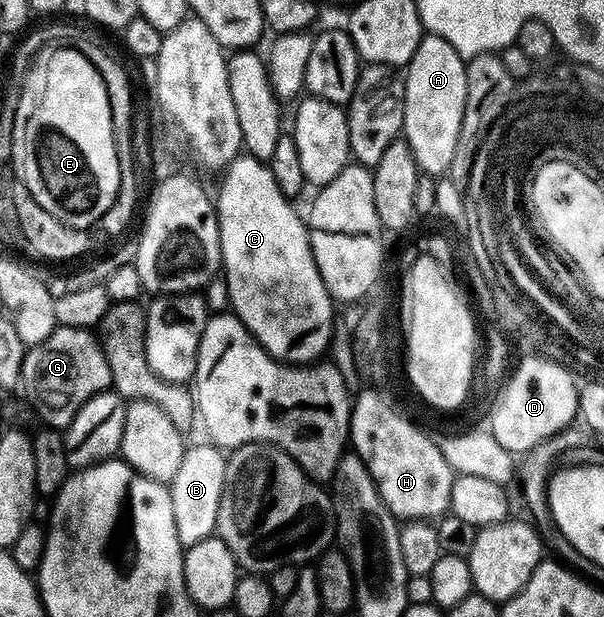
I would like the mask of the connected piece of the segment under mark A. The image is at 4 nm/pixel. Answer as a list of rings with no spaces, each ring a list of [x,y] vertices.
[[[424,35],[417,46],[410,64],[406,65],[405,79],[403,80],[403,130],[408,146],[411,147],[411,157],[420,173],[434,178],[450,173],[453,162],[453,150],[457,150],[457,134],[461,134],[461,118],[465,114],[465,94],[467,83],[465,74],[467,66],[464,57],[453,50],[449,42],[440,36]]]

